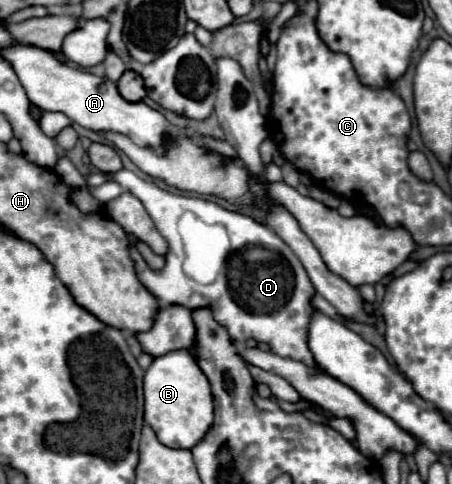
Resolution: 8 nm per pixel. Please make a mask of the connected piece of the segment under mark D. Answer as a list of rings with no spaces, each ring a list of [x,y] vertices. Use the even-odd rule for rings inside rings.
[[[125,168],[115,172],[113,178],[117,182],[121,182],[121,186],[125,190],[139,196],[145,210],[153,218],[157,230],[169,242],[165,266],[159,272],[155,272],[147,264],[143,264],[143,258],[139,256],[137,248],[129,246],[129,256],[135,264],[139,282],[159,302],[187,306],[189,310],[209,308],[213,318],[223,328],[227,328],[229,336],[235,338],[235,342],[247,342],[249,338],[253,338],[257,342],[267,342],[273,354],[303,362],[305,366],[309,366],[317,372],[323,372],[319,368],[317,360],[313,358],[313,352],[307,346],[309,324],[311,324],[311,316],[315,314],[315,308],[311,306],[315,288],[313,288],[303,264],[299,262],[299,258],[273,230],[269,230],[265,224],[257,222],[255,218],[251,218],[247,214],[227,210],[211,200],[167,192]],[[187,210],[195,212],[205,224],[223,224],[231,238],[231,250],[233,250],[235,258],[231,260],[229,268],[219,274],[215,284],[209,284],[209,286],[197,284],[195,280],[187,278],[187,274],[183,272],[183,262],[187,258],[187,252],[185,252],[183,238],[179,234],[179,218]]]

